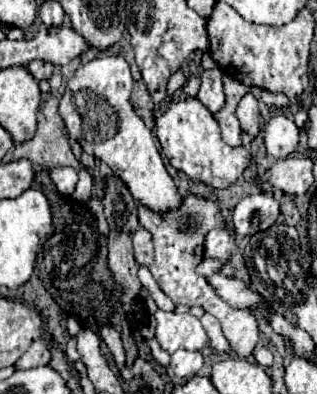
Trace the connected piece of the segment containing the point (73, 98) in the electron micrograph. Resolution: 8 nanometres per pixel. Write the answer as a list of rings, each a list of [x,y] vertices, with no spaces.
[[[99,56],[77,68],[61,98],[59,114],[65,120],[69,136],[77,140],[85,152],[105,162],[127,184],[137,204],[159,214],[179,210],[181,194],[165,170],[151,130],[147,130],[129,102],[131,90],[133,78],[129,64],[121,56]]]

